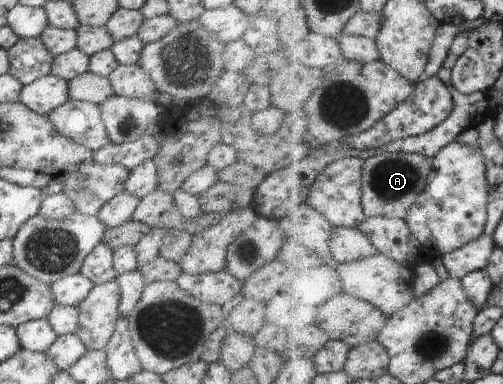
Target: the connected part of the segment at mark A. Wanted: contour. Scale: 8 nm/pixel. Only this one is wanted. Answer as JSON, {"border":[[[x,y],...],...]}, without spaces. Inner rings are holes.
{"border":[[[389,152],[371,157],[365,162],[363,175],[363,203],[368,217],[406,218],[419,195],[427,189],[433,171],[434,158],[418,153]]]}

